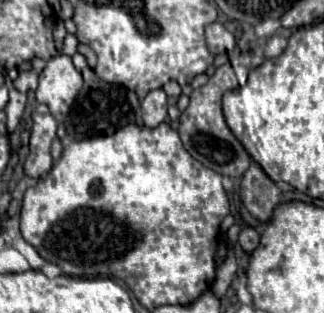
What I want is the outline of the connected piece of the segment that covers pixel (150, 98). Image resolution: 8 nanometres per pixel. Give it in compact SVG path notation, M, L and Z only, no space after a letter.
M152 90L144 100L142 100L142 120L148 128L156 128L168 118L168 104L166 104L166 94L164 90Z

